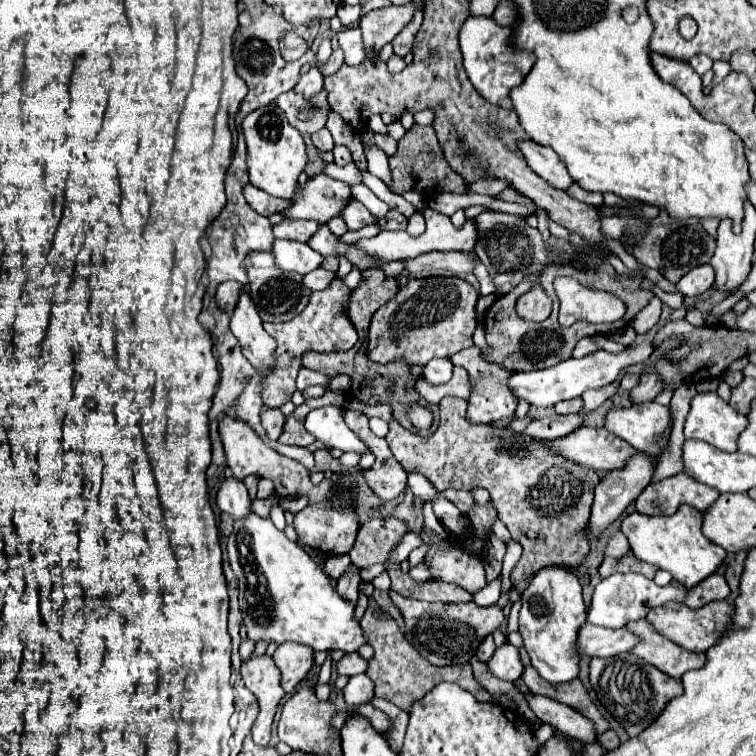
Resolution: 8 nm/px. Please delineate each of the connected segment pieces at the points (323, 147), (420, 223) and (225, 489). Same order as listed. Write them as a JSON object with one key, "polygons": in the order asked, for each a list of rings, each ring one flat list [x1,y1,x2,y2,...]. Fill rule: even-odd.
{"polygons":[[[321,128,319,132,315,132,315,134,311,136,311,142,313,142,315,148,321,150,321,152,333,150,333,138,331,138,331,134,329,134,327,128]],[[413,214,411,220,409,220,409,226,407,226,407,232,409,232,411,236,419,236,423,230,425,230,425,220,423,220,423,216,421,216,421,214]],[[225,476,219,486,219,492,217,492,219,510,229,514,231,518,241,518,251,512,249,502,251,502,251,498,247,494,243,480,235,480,231,476]]]}

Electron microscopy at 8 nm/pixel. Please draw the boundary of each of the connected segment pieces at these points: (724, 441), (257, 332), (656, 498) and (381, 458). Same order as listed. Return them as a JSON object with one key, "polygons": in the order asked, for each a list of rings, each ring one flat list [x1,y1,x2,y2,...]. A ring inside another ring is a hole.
{"polygons":[[[699,392,685,418,685,438,697,438,719,450,735,452,747,418,737,414,717,392]],[[247,290,241,292,241,298,231,314,229,328,233,330,233,336,239,340,243,356,257,368,259,374,267,374,275,362,275,340,263,330,263,322]],[[679,472,675,476,649,484,637,498,637,510,651,516,669,516,679,508,679,504,689,504,703,512,707,506,711,506,711,502,717,500,717,496,719,492,711,486,705,486,689,474]],[[344,409,343,417,349,426,369,448,369,452,375,456,375,462,371,468,365,468,361,474,367,482,367,486,381,498,381,500,393,500,407,488,407,472,403,466,391,456,391,450,385,442,385,438,377,438,369,426,367,416,359,414,359,411]]]}

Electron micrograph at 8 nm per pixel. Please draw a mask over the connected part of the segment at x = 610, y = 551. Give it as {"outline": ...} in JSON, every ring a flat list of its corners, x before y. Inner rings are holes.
{"outline":[[617,532,617,534,613,534,611,536,611,540,609,540,609,544,607,544,607,548,605,548,605,556,611,556,611,558,623,558,625,554,629,552,629,542,627,542,627,538,621,534,621,532]]}

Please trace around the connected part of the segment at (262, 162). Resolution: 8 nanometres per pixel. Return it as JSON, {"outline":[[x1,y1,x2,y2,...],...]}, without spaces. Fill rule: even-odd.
{"outline":[[271,102,269,106,257,108,251,114,245,116,241,122,245,144,247,144,247,172,249,182,261,190,265,190,271,196,289,200,295,192,297,178,303,172,307,164,305,154,305,142,297,128,293,128,285,116,285,112,277,106,277,102]]}

